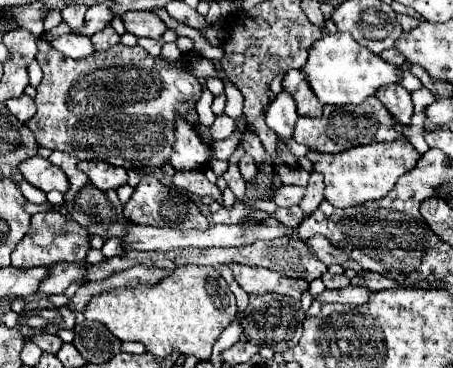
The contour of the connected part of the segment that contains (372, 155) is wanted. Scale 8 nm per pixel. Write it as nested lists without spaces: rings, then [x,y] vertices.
[[[371,143],[353,147],[341,153],[317,153],[309,151],[307,159],[313,164],[313,169],[325,177],[325,201],[333,207],[351,207],[365,201],[375,201],[387,195],[397,179],[411,171],[421,157],[411,143]]]

